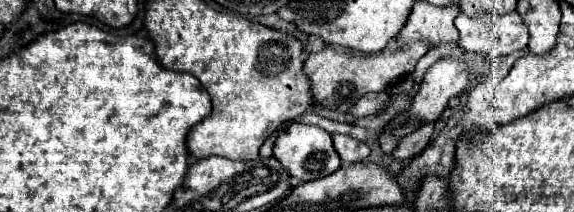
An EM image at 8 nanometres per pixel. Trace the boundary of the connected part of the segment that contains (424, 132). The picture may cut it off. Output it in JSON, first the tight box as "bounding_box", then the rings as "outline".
{"bounding_box":[392,123,434,161],"outline":[[[424,123],[420,129],[416,129],[414,133],[406,135],[406,137],[398,143],[398,147],[396,147],[396,151],[392,153],[392,157],[396,157],[396,159],[402,161],[402,159],[406,159],[406,157],[414,157],[414,155],[422,153],[422,151],[428,147],[428,143],[430,143],[432,133],[434,133],[434,123]]]}

